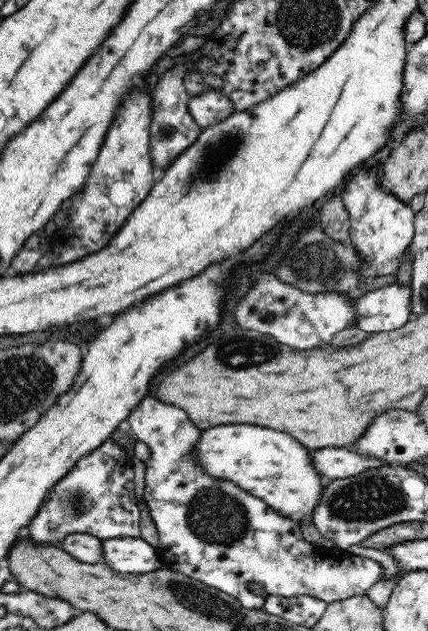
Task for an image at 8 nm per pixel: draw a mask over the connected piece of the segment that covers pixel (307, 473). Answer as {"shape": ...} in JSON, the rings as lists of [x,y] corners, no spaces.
{"shape":[[[224,424],[224,426],[204,430],[196,444],[196,460],[208,476],[234,483],[252,496],[261,498],[284,517],[296,522],[312,522],[314,507],[318,504],[327,482],[315,471],[308,450],[302,444],[298,444],[292,436],[284,432],[274,432],[270,428],[252,426],[252,424]]]}

